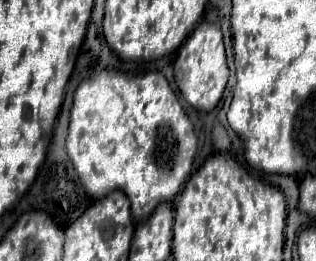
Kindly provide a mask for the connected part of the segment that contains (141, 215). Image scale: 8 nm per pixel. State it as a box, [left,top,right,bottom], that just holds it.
[66,70,196,222]

